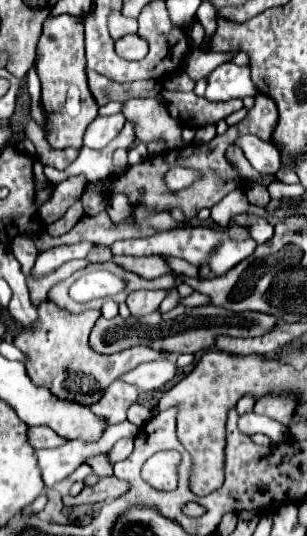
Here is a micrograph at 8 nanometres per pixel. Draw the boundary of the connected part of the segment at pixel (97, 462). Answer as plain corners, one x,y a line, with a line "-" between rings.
95,456
95,458
91,458
91,460
87,460
87,464
91,464
93,466
93,470
95,470
95,474
97,476
111,476
113,474
113,468
111,468
111,462
105,458
105,456

